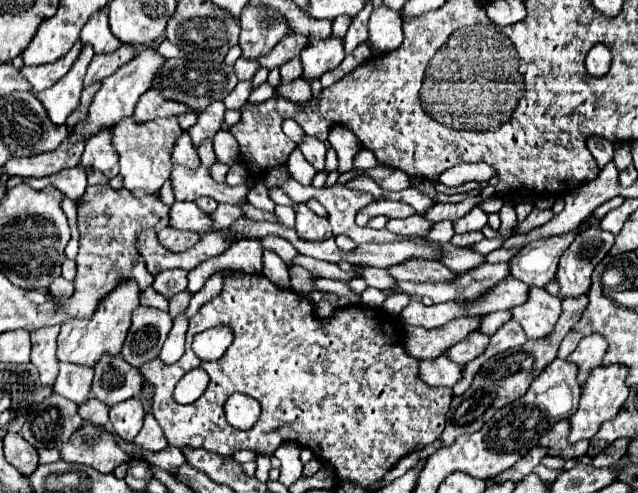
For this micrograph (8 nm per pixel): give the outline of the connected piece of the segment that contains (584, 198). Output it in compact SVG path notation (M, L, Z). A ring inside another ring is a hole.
M610 161L610 163L606 163L606 167L598 173L598 177L596 177L594 181L590 181L590 183L578 187L574 193L568 193L568 195L564 197L566 207L564 207L562 213L554 215L546 225L536 227L536 229L528 231L528 233L514 233L510 239L504 241L502 247L504 247L504 249L512 249L512 247L518 247L518 245L528 245L528 243L538 241L538 239L546 239L546 237L554 237L554 235L562 235L562 233L574 231L574 229L576 229L586 217L592 215L594 209L598 209L598 207L600 207L602 203L606 203L610 197L616 197L616 193L618 193L618 185L620 185L620 183L618 183L618 169L616 169L614 161Z

